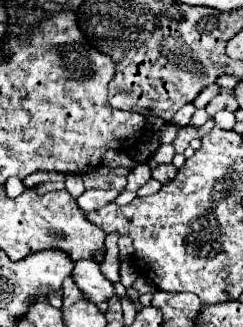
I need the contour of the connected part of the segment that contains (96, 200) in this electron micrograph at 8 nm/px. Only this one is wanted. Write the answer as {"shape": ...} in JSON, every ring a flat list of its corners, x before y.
{"shape":[[89,189,89,191,85,191,85,193,77,199,77,203,79,203,79,207,81,207,85,213,89,213,89,211,93,211,93,209,99,209,101,205,111,203,117,195,119,195,119,191,115,191,115,189,107,189,107,191,103,191,103,189]]}

